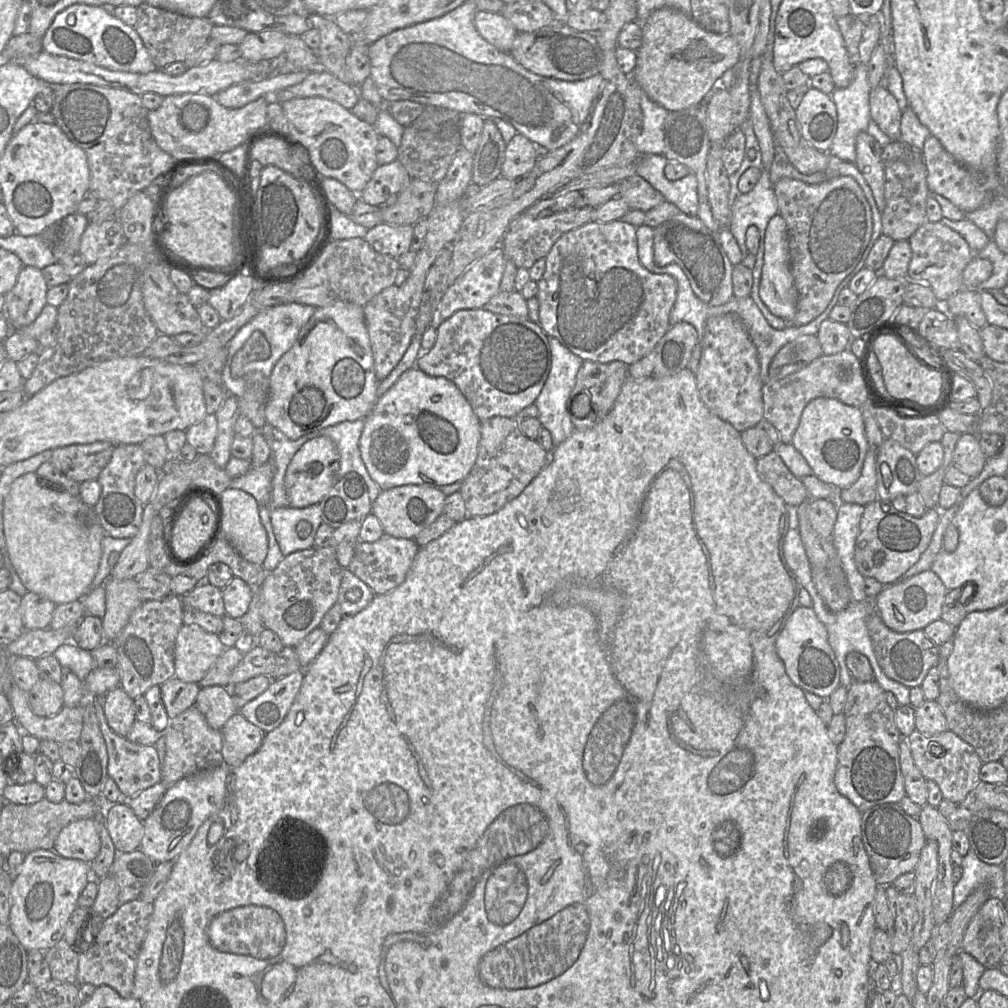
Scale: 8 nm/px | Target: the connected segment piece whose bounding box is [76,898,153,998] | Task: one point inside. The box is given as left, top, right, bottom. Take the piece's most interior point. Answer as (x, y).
(111, 960)

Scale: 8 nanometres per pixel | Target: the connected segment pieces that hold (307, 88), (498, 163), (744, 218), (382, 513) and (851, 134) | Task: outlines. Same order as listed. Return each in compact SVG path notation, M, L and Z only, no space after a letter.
M318 69L309 73L301 83L276 92L271 100L283 103L293 98L305 97L323 97L336 101L349 110L360 99L355 86L343 83L331 73Z
M485 119L476 152L473 154L472 183L483 187L501 177L506 143L492 119Z
M762 170L754 188L748 193L739 193L730 208L731 219L728 229L734 236L742 257L745 258L749 254L746 247L746 231L748 227L756 226L760 233L760 240L765 240L768 222L779 213L769 173L766 170Z
M403 485L382 490L372 502L372 511L379 520L384 533L403 539L414 539L441 514L443 514L446 496L434 486Z
M855 63L852 82L845 88L835 88L830 95L836 106L837 127L828 153L854 163L855 143L860 132L866 131L871 121L867 64Z

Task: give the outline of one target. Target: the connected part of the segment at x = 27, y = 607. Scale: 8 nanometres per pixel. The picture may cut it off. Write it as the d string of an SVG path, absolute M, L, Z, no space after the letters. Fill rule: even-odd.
M28 591L21 597L20 606L25 629L35 630L49 627L56 604Z

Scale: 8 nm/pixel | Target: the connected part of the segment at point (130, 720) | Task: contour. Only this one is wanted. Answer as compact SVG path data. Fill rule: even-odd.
M118 686L104 696L104 712L111 729L125 737L136 721L135 702Z

